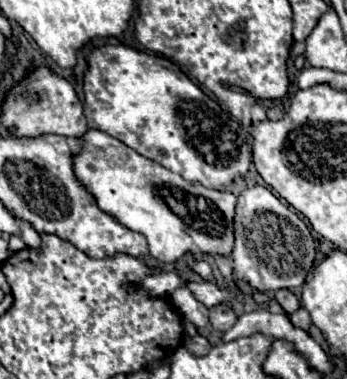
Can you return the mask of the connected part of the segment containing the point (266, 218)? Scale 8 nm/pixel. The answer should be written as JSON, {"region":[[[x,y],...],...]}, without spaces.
{"region":[[[252,186],[238,196],[234,234],[236,244],[232,260],[238,280],[248,282],[256,292],[276,292],[282,288],[290,290],[306,282],[316,258],[314,238],[298,214],[268,188]]]}

